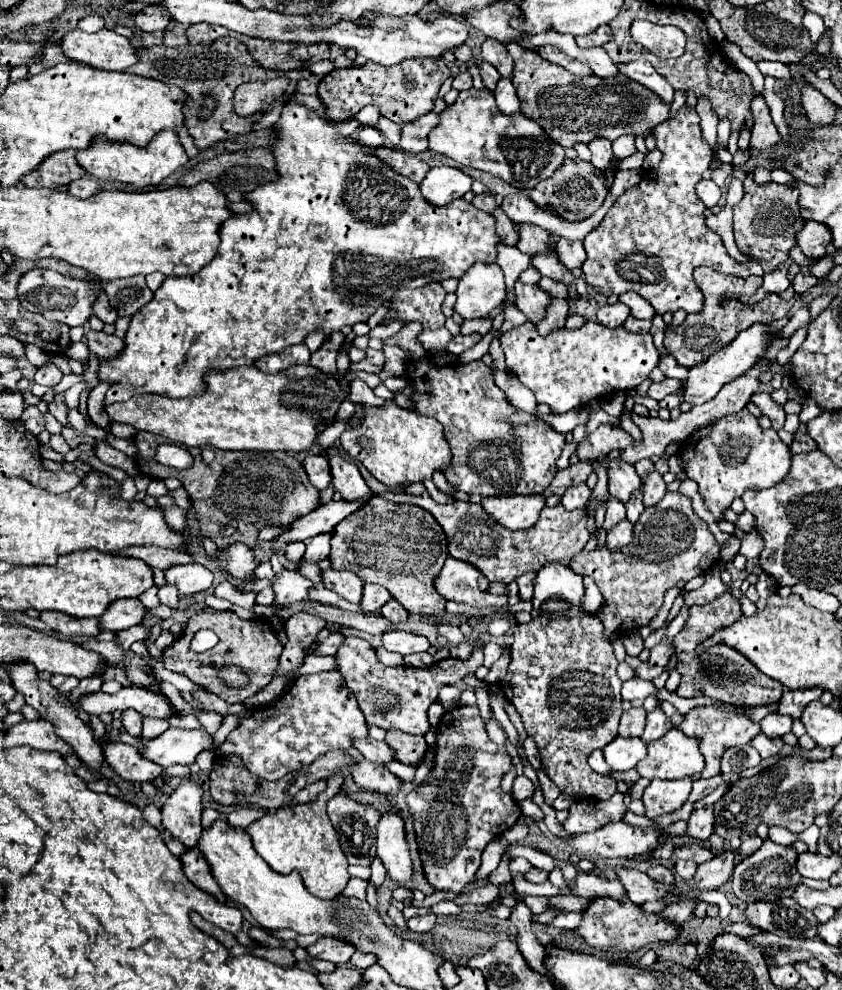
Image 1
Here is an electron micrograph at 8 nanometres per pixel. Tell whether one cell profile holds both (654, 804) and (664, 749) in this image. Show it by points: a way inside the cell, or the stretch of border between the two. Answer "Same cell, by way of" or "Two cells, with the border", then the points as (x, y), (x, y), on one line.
Two cells, with the border (650, 781), (653, 781), (654, 779), (678, 780), (685, 779), (686, 777), (691, 777)

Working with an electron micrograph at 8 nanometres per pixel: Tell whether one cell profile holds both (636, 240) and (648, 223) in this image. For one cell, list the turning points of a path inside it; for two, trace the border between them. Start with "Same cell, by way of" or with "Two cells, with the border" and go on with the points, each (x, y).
Same cell, by way of (645, 240)

